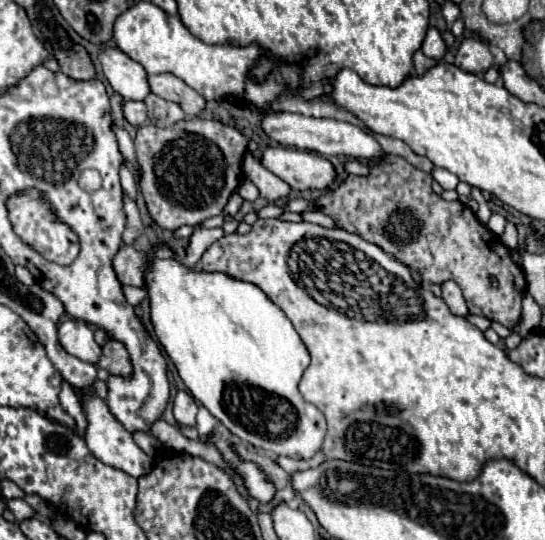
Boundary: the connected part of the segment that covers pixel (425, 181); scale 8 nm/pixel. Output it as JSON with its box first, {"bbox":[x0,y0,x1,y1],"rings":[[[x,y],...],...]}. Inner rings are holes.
{"bbox":[312,154,526,328],"rings":[[[386,154],[386,160],[368,162],[368,176],[348,174],[334,190],[322,194],[312,200],[320,212],[328,214],[338,228],[346,232],[354,232],[364,240],[378,244],[386,254],[406,264],[418,284],[442,284],[446,280],[454,280],[464,294],[470,314],[486,316],[488,320],[500,322],[506,328],[516,328],[522,318],[522,298],[526,294],[526,276],[522,268],[514,262],[510,248],[506,248],[500,236],[492,234],[476,214],[462,202],[448,202],[442,196],[434,194],[432,178],[428,172],[422,172],[408,164],[400,156]],[[490,278],[498,280],[498,286],[492,286]]]}

